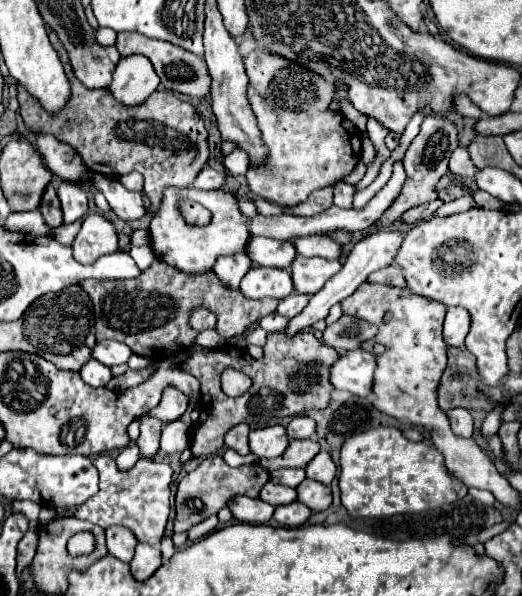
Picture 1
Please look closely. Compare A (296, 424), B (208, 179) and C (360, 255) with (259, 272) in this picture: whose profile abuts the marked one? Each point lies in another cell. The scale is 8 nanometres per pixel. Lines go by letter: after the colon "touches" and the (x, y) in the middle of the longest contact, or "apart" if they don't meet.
A: apart
B: apart
C: apart

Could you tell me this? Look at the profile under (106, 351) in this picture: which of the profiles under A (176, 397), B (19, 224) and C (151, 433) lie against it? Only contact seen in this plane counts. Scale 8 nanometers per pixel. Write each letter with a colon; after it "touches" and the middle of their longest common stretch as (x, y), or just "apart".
A: apart
B: apart
C: apart

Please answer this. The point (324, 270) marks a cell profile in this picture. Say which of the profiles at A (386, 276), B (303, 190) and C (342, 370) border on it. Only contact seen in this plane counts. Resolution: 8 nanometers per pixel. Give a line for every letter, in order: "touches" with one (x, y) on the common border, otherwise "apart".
A: apart
B: apart
C: apart

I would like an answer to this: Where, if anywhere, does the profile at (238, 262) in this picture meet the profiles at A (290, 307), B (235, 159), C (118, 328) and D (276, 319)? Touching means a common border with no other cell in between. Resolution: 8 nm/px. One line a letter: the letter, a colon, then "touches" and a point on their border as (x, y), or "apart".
A: apart
B: apart
C: touches (222, 281)
D: apart

